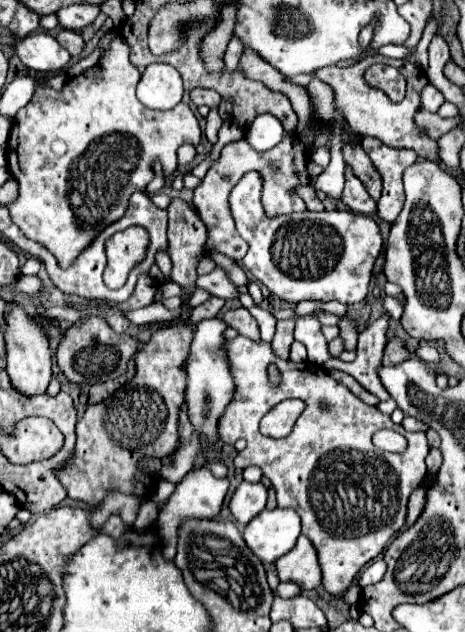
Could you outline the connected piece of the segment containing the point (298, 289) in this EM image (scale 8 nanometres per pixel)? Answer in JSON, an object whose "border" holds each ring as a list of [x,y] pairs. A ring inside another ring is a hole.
{"border":[[[248,172],[232,188],[228,198],[236,230],[250,244],[248,254],[242,260],[244,268],[272,294],[290,304],[302,300],[338,300],[344,304],[362,302],[368,294],[374,260],[382,248],[376,220],[348,210],[306,210],[300,214],[266,218],[260,204],[260,190],[260,174]]]}

